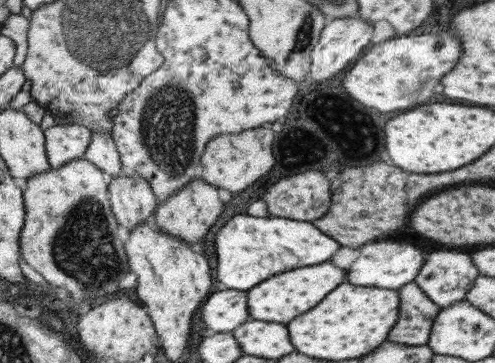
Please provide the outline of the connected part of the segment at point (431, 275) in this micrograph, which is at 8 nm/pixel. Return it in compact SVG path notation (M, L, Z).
M435 250L425 256L413 282L432 304L441 308L465 300L465 293L477 274L465 250Z

